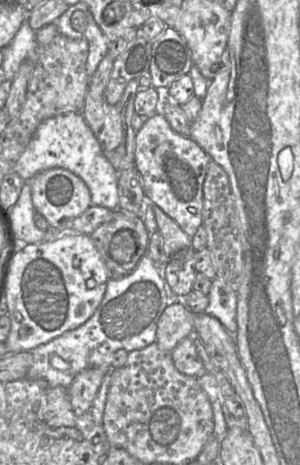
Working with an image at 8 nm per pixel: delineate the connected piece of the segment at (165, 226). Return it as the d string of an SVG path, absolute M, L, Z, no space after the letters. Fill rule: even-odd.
M152 204L152 208L167 261L179 251L192 248L192 239L180 228L180 226L159 206Z

